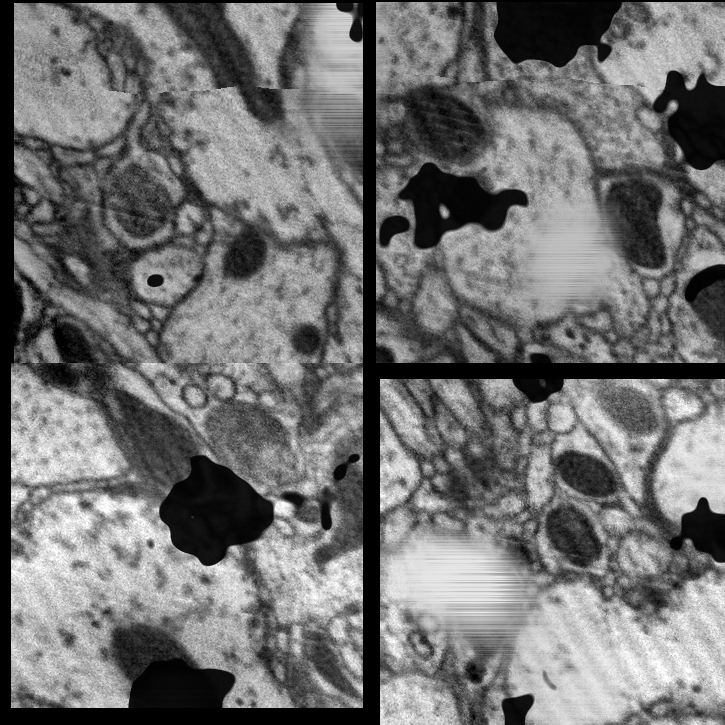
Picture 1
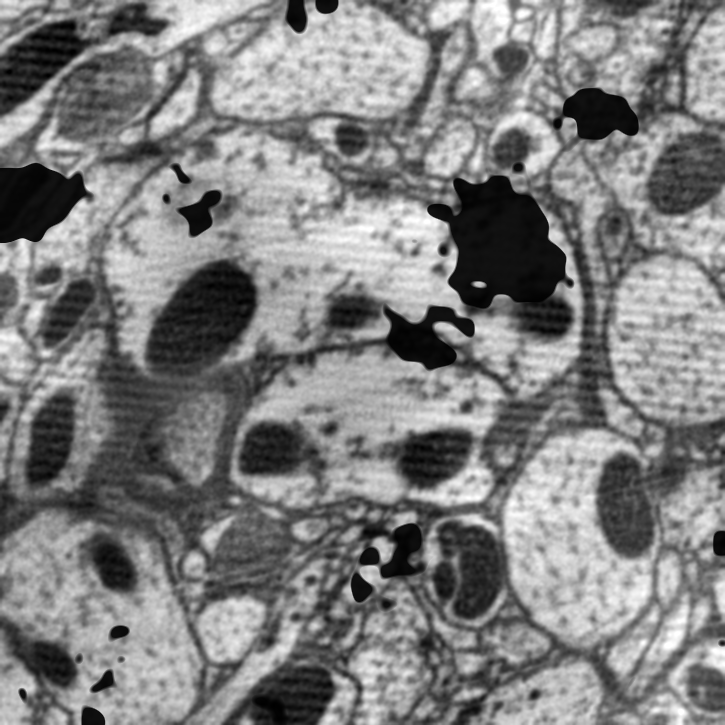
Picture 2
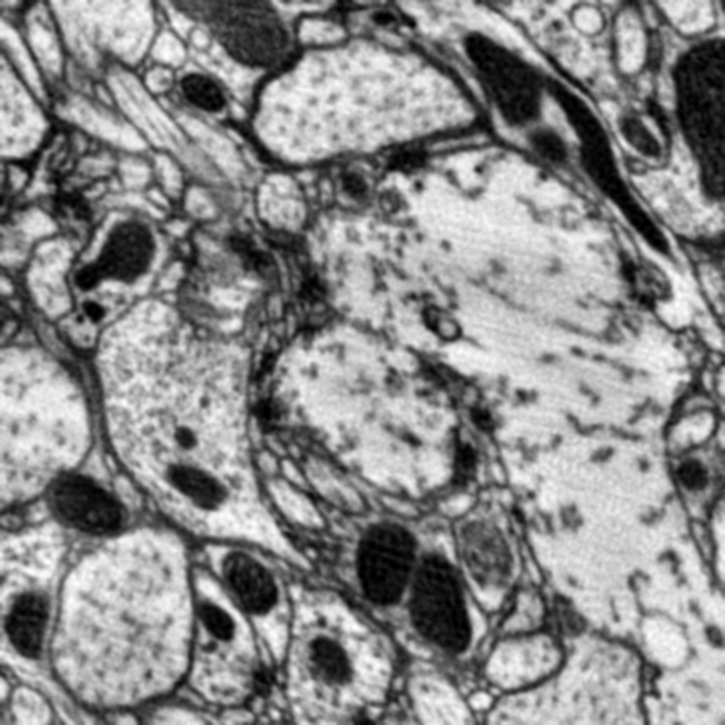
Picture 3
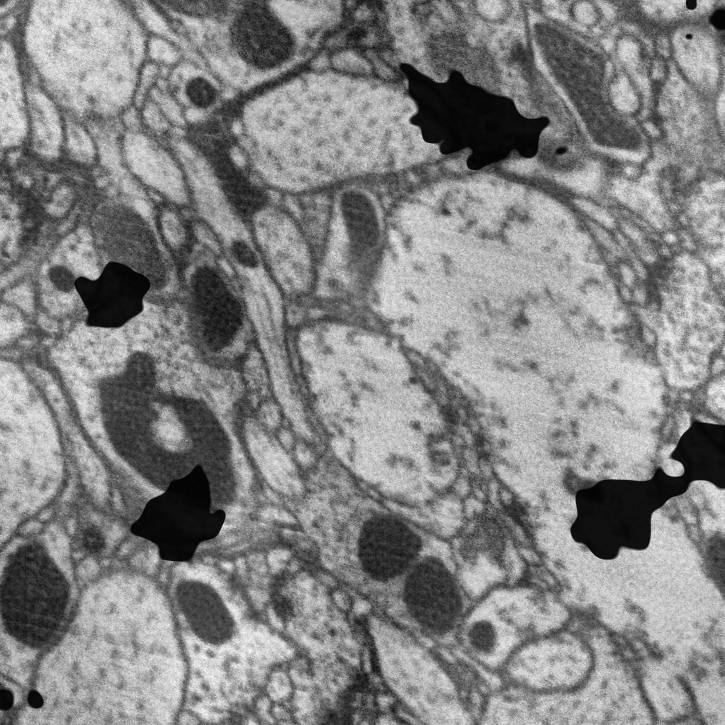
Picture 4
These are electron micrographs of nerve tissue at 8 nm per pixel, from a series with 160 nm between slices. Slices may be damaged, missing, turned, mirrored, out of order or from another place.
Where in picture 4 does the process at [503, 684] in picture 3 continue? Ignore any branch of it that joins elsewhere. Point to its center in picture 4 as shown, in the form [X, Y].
[562, 662]

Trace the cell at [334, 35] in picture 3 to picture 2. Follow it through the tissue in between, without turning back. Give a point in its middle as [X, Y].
[443, 13]

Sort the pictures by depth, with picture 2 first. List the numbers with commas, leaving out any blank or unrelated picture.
2, 1, 3, 4

